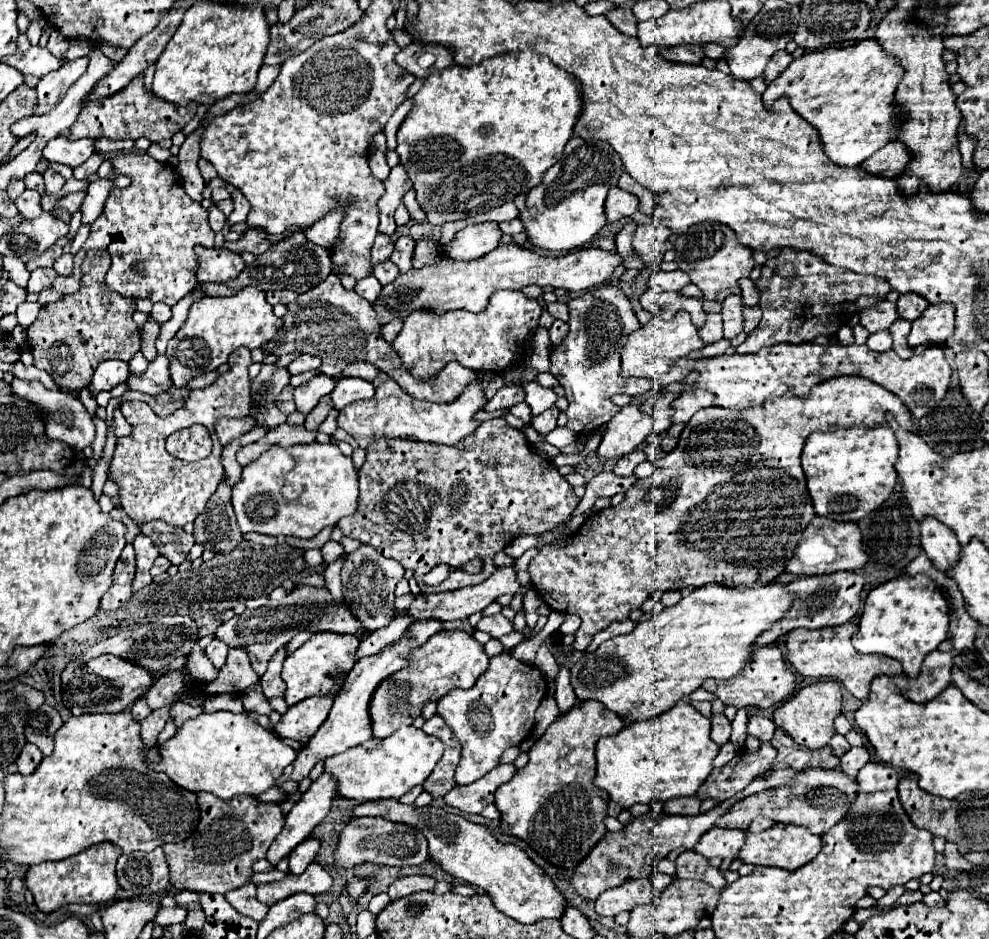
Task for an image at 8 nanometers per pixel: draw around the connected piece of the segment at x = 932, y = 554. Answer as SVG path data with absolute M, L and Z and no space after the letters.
M933 517L921 521L921 547L933 565L943 573L949 573L959 563L961 545L955 533Z

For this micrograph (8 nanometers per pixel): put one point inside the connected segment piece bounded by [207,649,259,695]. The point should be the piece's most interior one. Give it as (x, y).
(236, 675)

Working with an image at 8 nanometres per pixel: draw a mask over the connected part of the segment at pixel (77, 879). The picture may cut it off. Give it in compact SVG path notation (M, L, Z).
M99 843L93 845L85 851L81 851L75 857L63 859L63 861L55 861L55 863L39 863L29 867L27 871L27 887L33 893L35 905L39 907L39 911L43 913L51 913L57 911L63 905L69 903L87 903L87 905L107 905L115 899L119 883L115 877L115 865L117 865L117 857L121 855L121 849L113 843Z

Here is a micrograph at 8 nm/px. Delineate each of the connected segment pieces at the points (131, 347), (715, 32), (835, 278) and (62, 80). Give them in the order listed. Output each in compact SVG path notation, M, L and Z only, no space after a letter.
M91 251L83 261L83 289L65 295L61 301L42 306L35 323L27 327L27 343L33 353L33 365L47 371L65 391L81 391L101 361L131 361L141 347L141 331L133 321L135 301L107 289L105 275L111 267L107 251Z
M703 1L681 11L667 11L661 19L639 23L639 41L643 47L675 47L675 45L731 45L735 37L741 37L741 23L733 19L731 5L727 1Z
M783 249L775 259L769 259L763 265L763 273L755 285L759 289L759 307L763 311L763 319L759 327L753 329L737 347L739 355L757 353L761 347L779 343L809 343L819 335L833 337L835 327L829 327L827 321L841 313L841 305L845 301L853 303L861 295L886 297L891 289L881 277L863 277L847 269L835 269L807 251L793 249Z
M87 57L75 59L75 61L65 61L57 71L47 73L45 77L41 77L37 89L37 105L35 105L35 113L31 115L45 115L49 113L59 99L63 99L63 95L67 93L67 89L85 73L87 69Z

